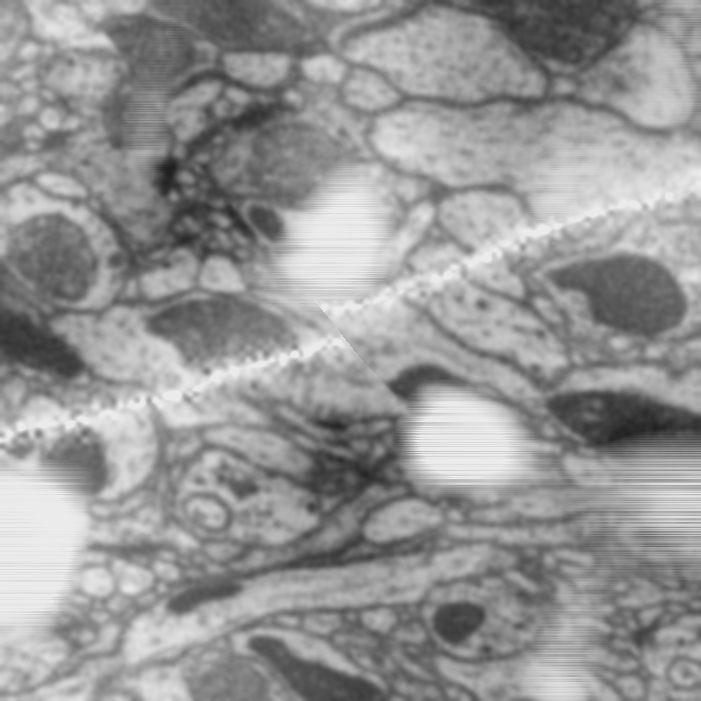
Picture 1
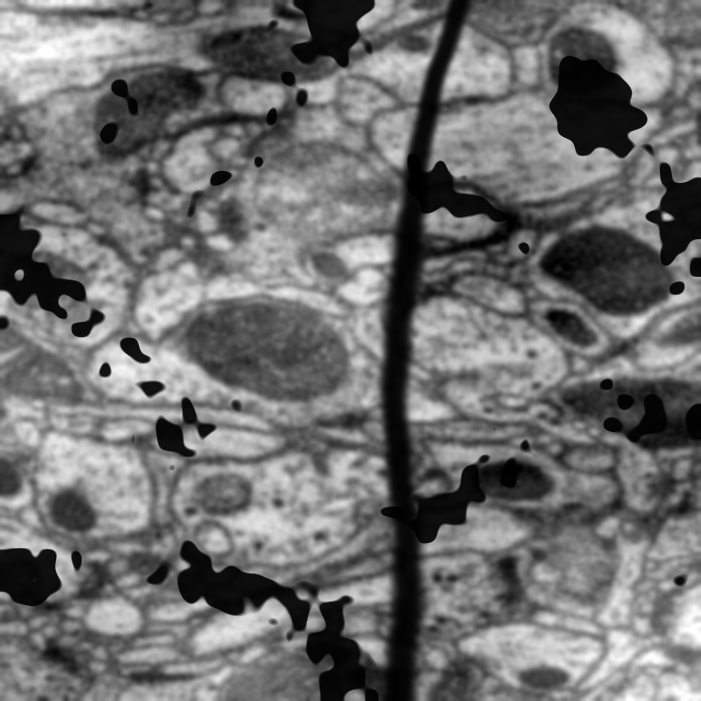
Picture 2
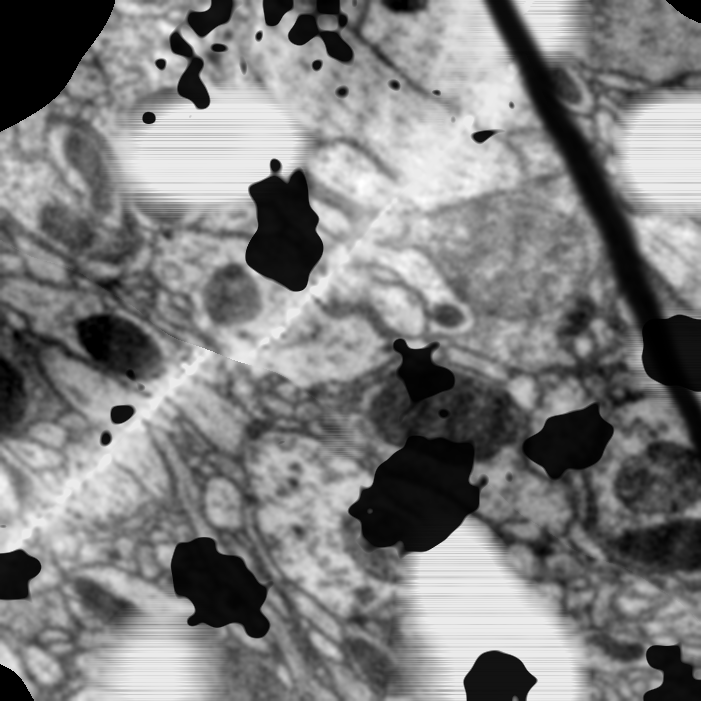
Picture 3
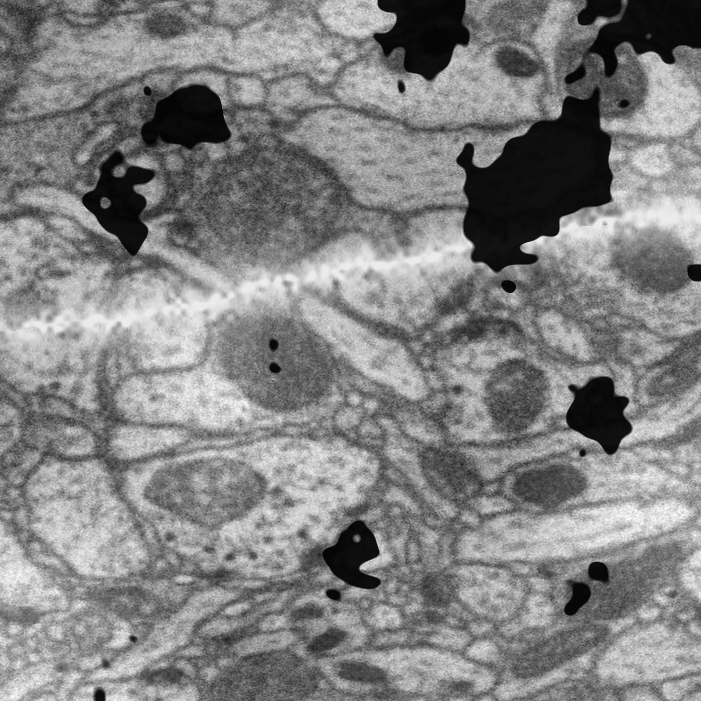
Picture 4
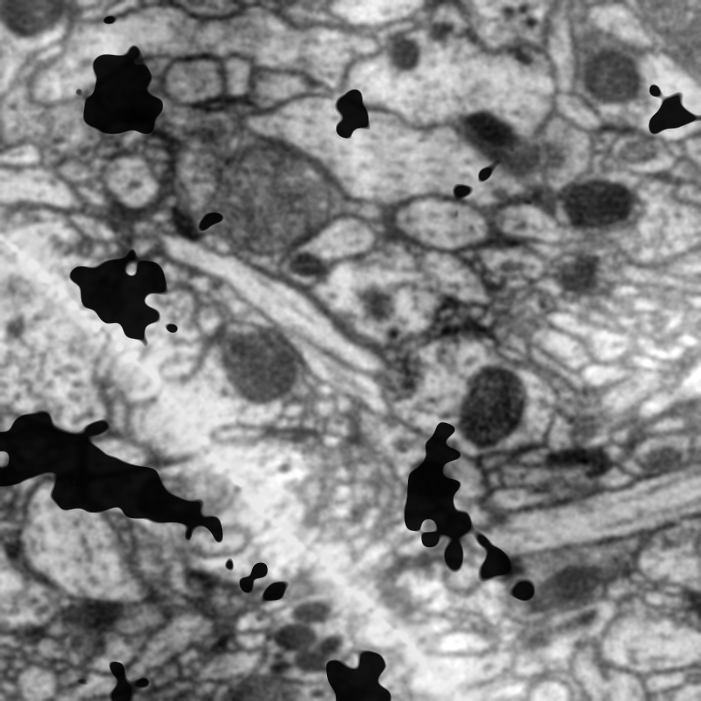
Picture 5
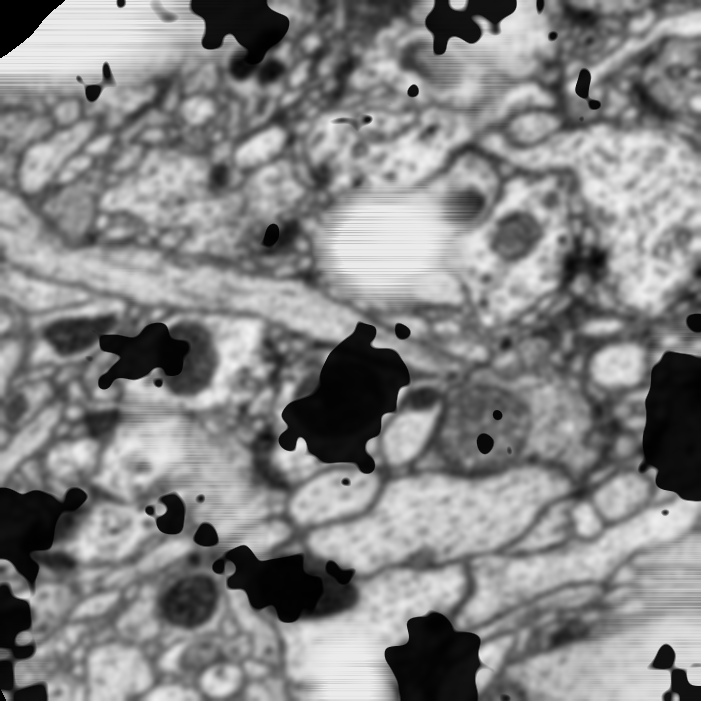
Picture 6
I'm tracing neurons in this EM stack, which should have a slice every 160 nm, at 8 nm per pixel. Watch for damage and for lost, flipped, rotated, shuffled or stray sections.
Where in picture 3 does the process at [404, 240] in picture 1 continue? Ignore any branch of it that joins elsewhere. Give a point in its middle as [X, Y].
[350, 344]

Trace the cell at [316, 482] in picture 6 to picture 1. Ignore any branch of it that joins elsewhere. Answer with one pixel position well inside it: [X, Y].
[490, 221]

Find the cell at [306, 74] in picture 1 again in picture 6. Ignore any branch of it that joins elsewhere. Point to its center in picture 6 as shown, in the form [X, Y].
[586, 524]

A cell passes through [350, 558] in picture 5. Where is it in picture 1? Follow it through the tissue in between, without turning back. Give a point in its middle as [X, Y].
[397, 521]

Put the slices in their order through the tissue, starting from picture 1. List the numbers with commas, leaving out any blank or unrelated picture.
1, 2, 3, 4, 5, 6

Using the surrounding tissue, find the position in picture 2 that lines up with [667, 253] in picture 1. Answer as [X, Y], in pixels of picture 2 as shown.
[638, 225]

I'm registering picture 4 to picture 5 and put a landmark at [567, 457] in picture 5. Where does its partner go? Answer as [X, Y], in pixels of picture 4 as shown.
[587, 464]

